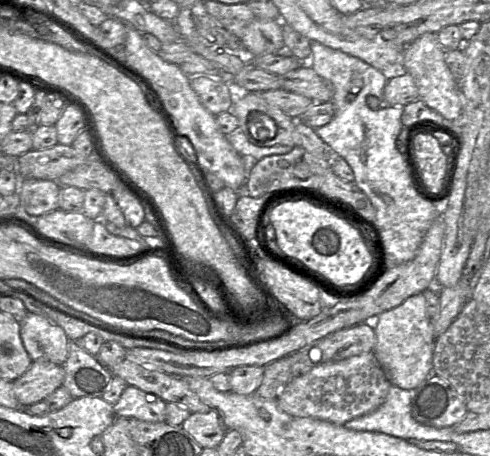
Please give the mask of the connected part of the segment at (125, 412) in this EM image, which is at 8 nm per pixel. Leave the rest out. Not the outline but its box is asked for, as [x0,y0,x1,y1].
[113,385,166,422]

